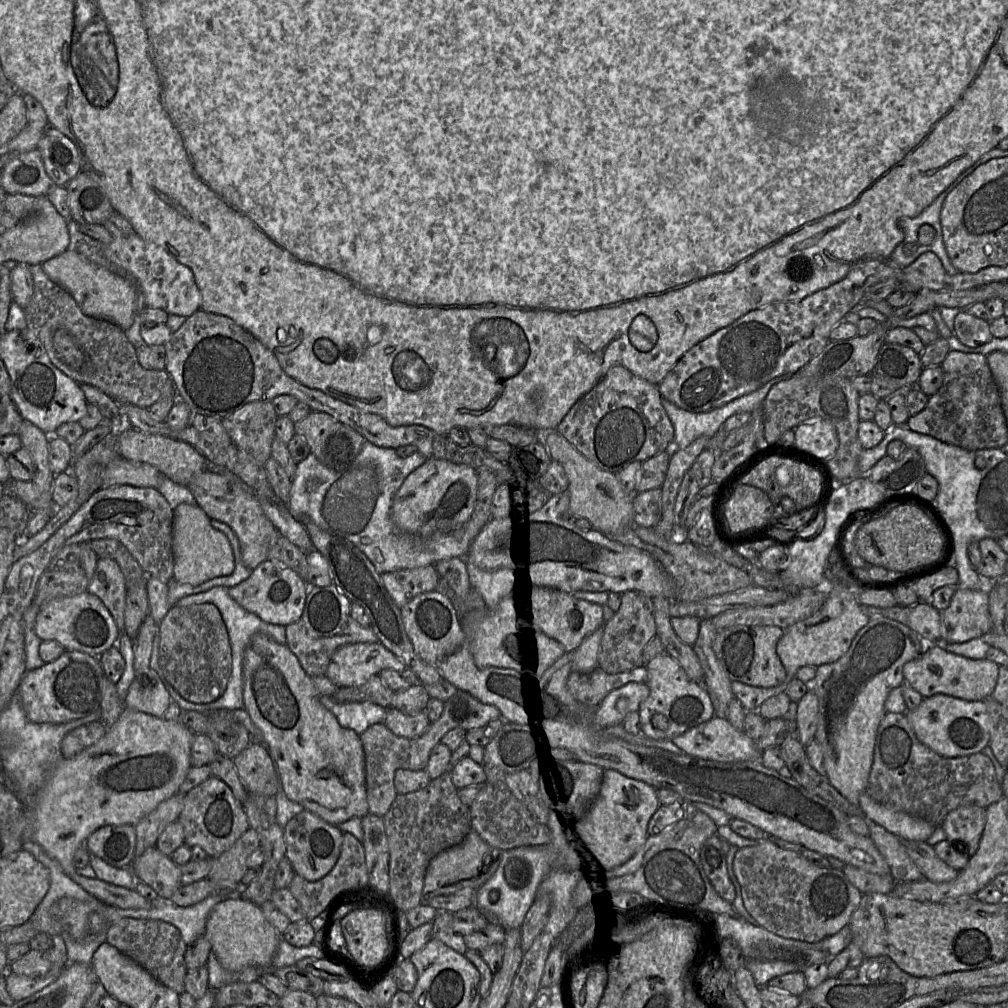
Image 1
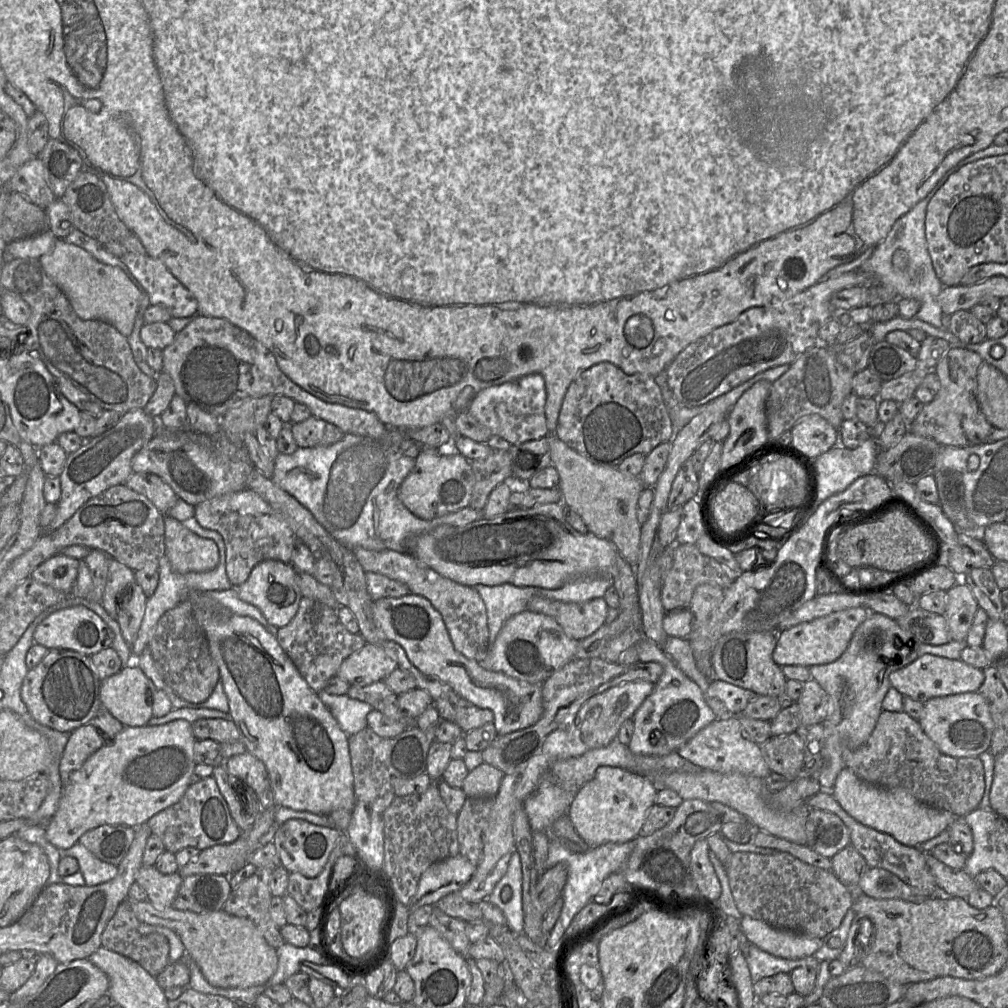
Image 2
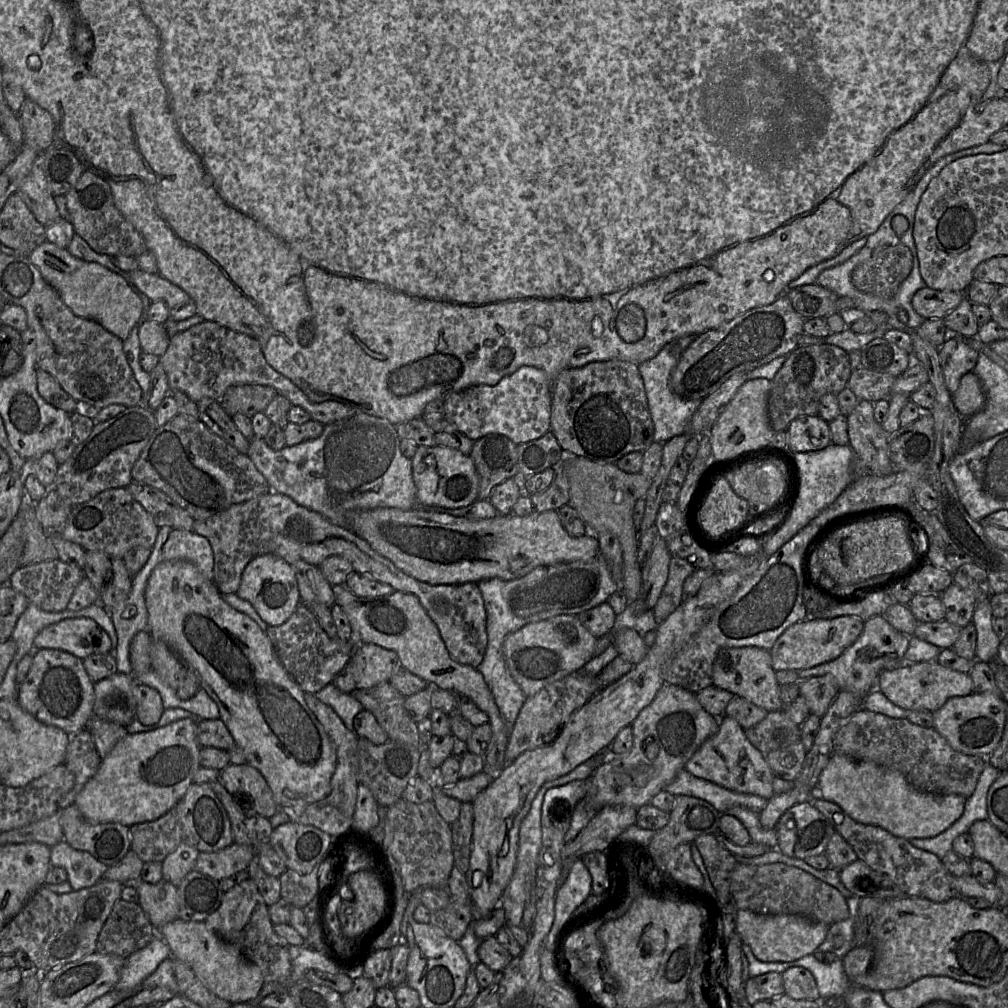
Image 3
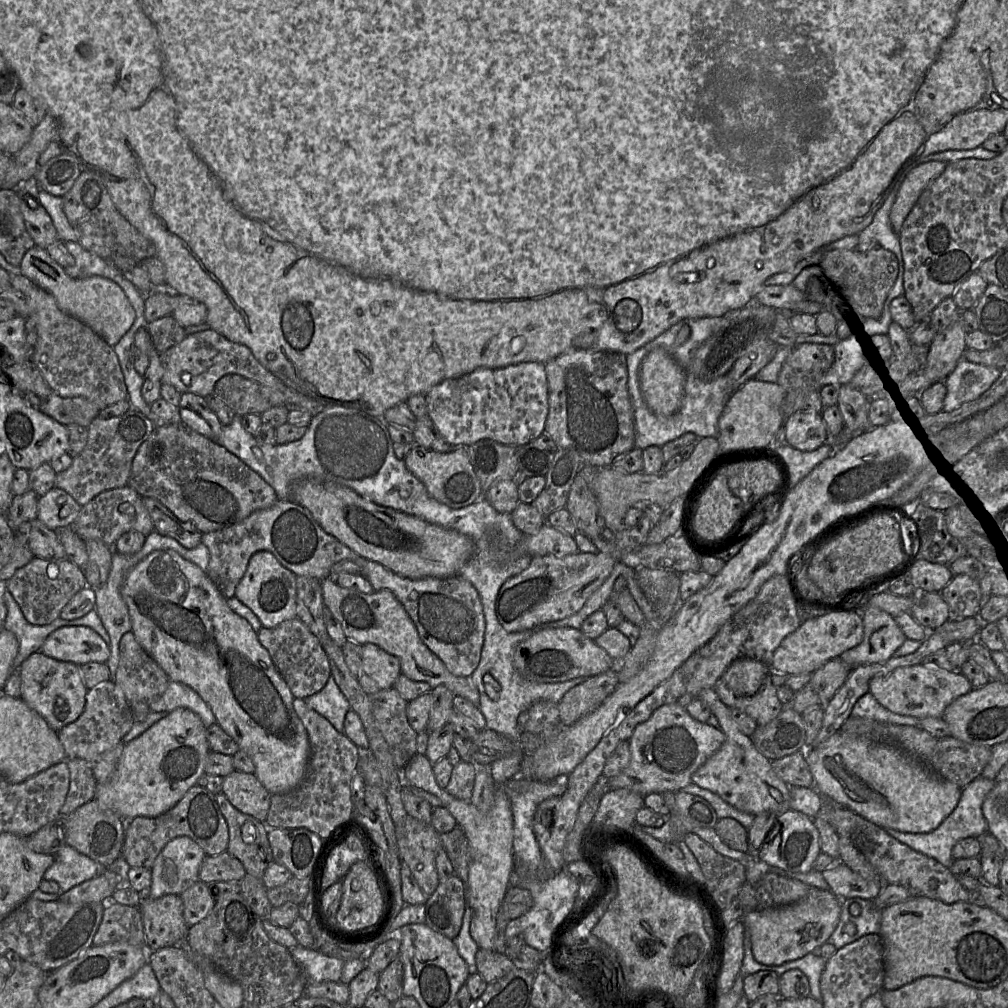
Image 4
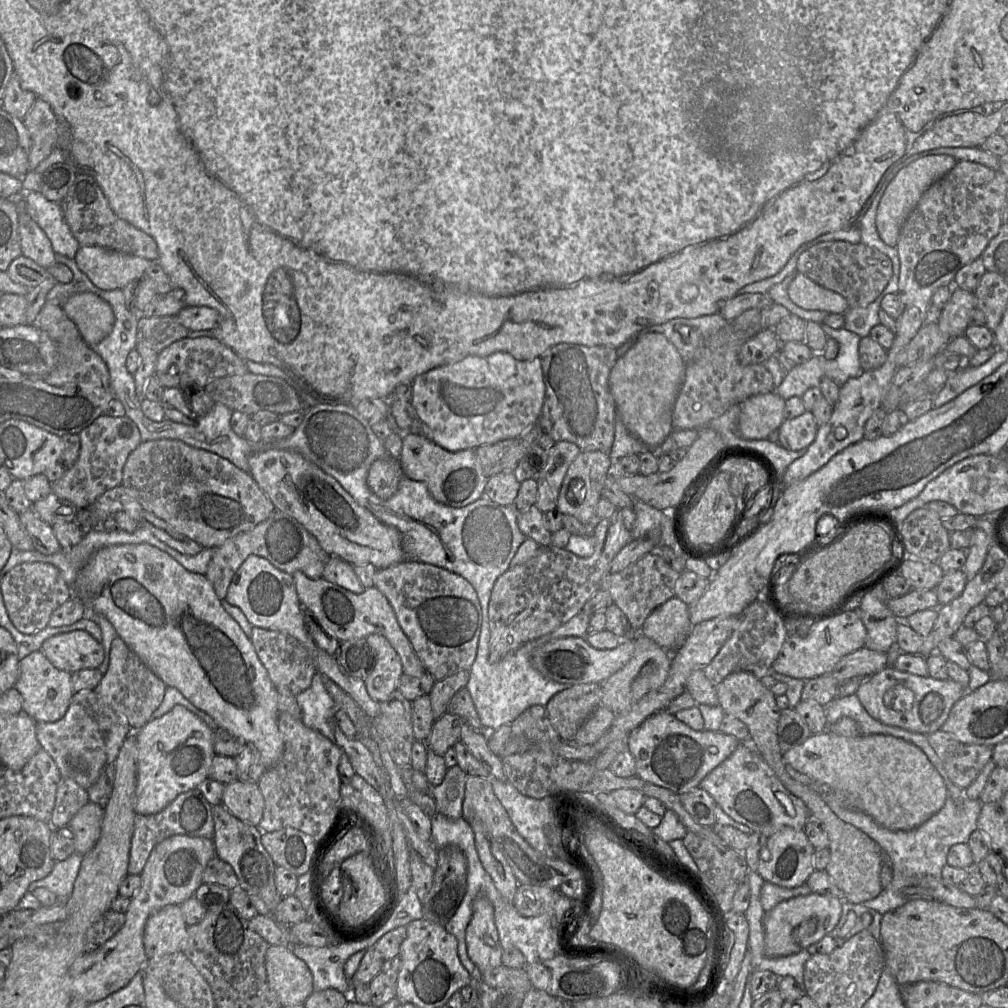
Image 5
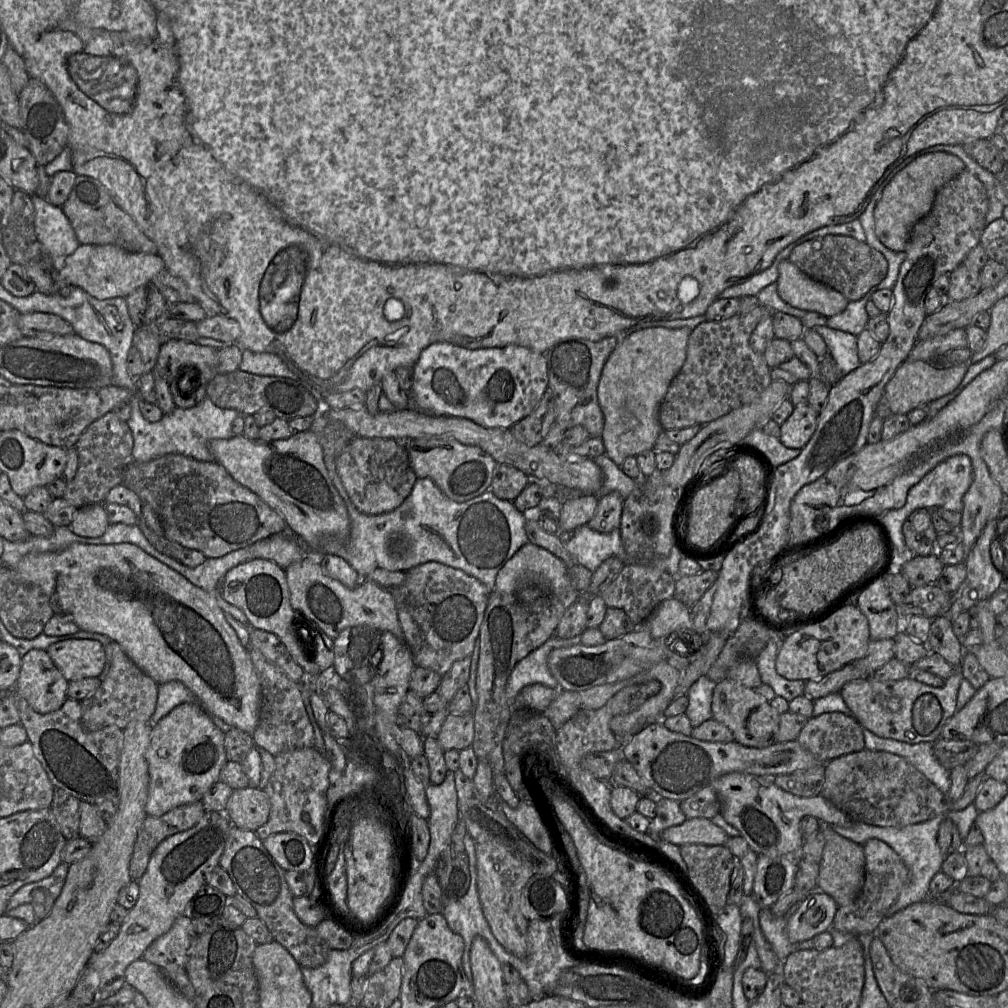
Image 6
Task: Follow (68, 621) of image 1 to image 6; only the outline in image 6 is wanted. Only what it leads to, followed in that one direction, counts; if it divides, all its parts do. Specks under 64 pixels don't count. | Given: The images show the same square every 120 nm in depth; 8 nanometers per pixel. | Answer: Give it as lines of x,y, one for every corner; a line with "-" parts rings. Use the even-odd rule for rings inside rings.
64,640
50,645
46,651
68,682
100,677
104,670
105,648
97,640

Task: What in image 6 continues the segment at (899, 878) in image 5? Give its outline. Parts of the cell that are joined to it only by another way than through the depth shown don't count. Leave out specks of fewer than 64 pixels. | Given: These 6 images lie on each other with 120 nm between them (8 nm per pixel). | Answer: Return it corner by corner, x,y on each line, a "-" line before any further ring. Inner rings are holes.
972,803
963,810
950,811
946,814
937,815
927,821
904,827
880,827
861,822
853,822
849,827
834,827
833,829
839,835
860,845
863,845
870,839
883,841
898,854
907,866
909,869
909,882
903,888
895,903
888,910
888,916
892,916
911,904
927,899
930,882
938,872
941,872
941,867
946,857
946,855
941,852
937,843
940,824
945,819
952,820
958,829
960,837
966,839
969,830
975,824
978,814
979,811

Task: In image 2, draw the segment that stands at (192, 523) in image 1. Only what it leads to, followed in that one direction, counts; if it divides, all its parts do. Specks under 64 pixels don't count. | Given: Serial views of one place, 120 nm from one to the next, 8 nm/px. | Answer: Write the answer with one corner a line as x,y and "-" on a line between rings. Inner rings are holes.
171,516
165,517
164,526
165,552
175,572
208,571
219,564
220,554
214,541
198,536

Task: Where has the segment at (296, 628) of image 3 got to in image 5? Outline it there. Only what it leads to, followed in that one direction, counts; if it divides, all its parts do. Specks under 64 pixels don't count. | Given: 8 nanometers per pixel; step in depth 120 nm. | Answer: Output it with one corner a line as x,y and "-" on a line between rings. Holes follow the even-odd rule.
255,626
252,628
250,640
279,695
297,696
310,687
318,670
312,654
300,641
285,632

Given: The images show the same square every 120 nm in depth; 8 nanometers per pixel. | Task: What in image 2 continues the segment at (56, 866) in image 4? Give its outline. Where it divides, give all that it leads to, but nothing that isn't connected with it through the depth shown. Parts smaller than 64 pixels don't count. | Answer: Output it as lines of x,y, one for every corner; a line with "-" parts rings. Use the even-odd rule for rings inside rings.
76,843
66,850
60,850
61,857
71,856
79,863
85,886
97,886
113,879
118,872
117,866
103,862
84,846

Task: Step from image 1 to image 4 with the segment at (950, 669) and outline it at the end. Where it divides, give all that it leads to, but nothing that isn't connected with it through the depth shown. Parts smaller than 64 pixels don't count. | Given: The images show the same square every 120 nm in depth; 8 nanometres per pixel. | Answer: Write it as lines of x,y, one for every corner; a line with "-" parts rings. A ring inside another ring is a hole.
921,664
896,669
886,675
877,675
869,683
869,693
887,710
918,720
942,718
945,709
958,697
972,689
960,671
927,669

